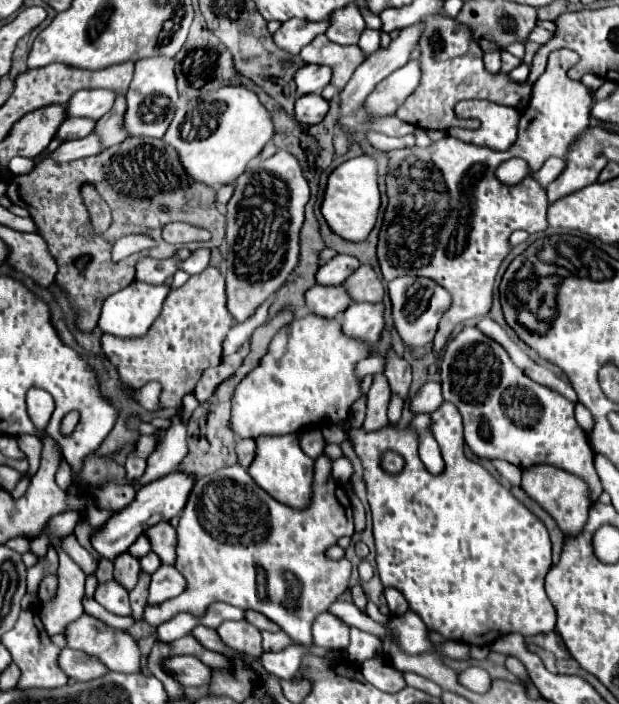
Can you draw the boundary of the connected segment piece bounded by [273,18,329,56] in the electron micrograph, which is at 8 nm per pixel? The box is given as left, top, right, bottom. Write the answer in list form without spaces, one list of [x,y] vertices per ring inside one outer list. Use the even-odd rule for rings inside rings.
[[[291,18],[281,24],[281,28],[273,34],[273,40],[285,52],[289,52],[291,56],[297,56],[303,46],[307,46],[311,40],[315,40],[327,28],[329,28],[329,18],[325,18],[321,22],[307,22],[307,20]]]

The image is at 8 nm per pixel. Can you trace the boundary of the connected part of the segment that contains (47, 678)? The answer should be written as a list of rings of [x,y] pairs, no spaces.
[[[33,610],[21,611],[15,628],[1,638],[1,644],[11,652],[13,662],[21,670],[21,680],[19,680],[17,688],[59,688],[68,682],[65,672],[57,664],[61,650],[51,642],[49,634],[45,632],[45,628],[39,620],[39,614],[35,614]]]

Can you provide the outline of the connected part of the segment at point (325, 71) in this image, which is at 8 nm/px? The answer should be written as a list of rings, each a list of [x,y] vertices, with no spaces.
[[[305,64],[303,68],[299,68],[295,74],[299,96],[311,92],[321,94],[323,88],[331,82],[331,74],[333,72],[329,66],[319,66],[319,64]]]

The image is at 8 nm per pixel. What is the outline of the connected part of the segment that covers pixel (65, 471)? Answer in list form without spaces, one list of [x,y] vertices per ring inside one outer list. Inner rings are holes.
[[[61,460],[61,464],[59,464],[59,468],[57,468],[57,474],[55,474],[55,481],[59,488],[63,490],[67,490],[69,486],[71,486],[71,468],[65,460]]]

